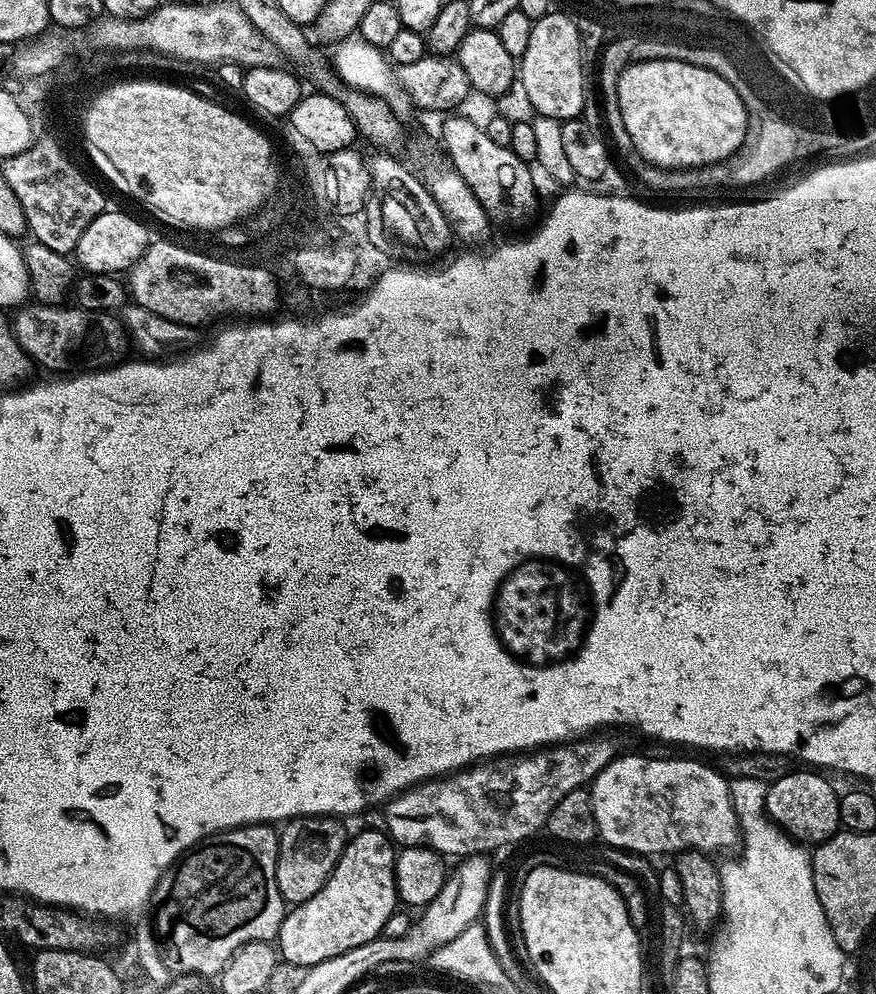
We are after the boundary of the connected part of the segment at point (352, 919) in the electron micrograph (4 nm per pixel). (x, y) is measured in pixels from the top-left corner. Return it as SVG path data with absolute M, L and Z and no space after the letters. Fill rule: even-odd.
M368 828L353 840L351 837L322 890L285 915L278 937L278 952L283 963L309 969L381 935L386 920L397 911L398 897L397 849L393 841L380 832Z

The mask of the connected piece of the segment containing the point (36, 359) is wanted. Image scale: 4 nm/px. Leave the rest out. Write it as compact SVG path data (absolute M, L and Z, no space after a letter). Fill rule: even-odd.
M28 302L15 309L10 323L18 346L32 360L33 365L44 368L64 368L60 370L95 370L121 363L125 359L124 351L130 348L130 341L124 325L112 312L95 312L64 304L42 304Z

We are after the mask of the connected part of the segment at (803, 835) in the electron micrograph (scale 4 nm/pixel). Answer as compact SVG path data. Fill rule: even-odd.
M785 771L783 776L780 776L768 784L768 793L764 799L764 811L773 824L777 824L783 832L787 832L788 835L797 842L809 842L808 840L812 840L811 842L819 842L828 840L831 836L836 835L838 829L841 827L840 815L838 814L838 806L840 805L838 788L835 788L835 786L824 777L827 775L821 774L819 771L800 771L804 772Z

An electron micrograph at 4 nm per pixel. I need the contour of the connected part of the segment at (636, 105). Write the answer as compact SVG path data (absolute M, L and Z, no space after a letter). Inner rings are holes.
M658 60L630 63L618 78L618 106L634 151L659 168L706 167L732 156L742 147L747 132L749 105L728 81L714 70L686 61Z

